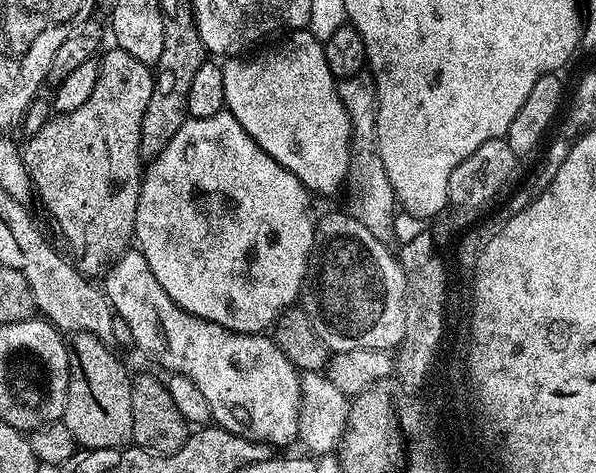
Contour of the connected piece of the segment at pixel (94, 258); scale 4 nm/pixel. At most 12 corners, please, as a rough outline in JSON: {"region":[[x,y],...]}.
{"region":[[111,48],[23,162],[102,275],[135,233],[148,63]]}

